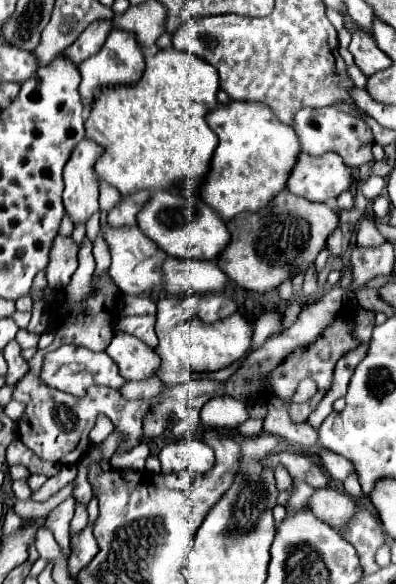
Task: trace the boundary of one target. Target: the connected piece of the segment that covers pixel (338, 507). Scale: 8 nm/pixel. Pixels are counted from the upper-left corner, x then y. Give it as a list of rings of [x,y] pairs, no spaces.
[[[324,487],[324,489],[316,489],[316,493],[310,499],[310,509],[316,511],[316,515],[322,515],[322,519],[338,533],[344,533],[348,527],[348,519],[354,517],[356,513],[356,501],[346,495],[340,493],[332,487]]]

